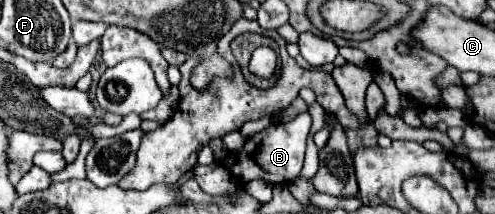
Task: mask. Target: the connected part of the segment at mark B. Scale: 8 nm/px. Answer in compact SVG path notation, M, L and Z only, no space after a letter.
M303 112L303 114L295 116L289 122L271 124L269 128L263 130L263 142L253 152L245 154L245 156L243 154L235 156L235 152L227 152L227 156L221 158L221 164L241 184L247 184L247 182L251 182L255 178L263 178L265 182L271 182L271 184L289 184L289 182L293 182L293 178L297 178L301 174L309 128L311 128L309 112Z

